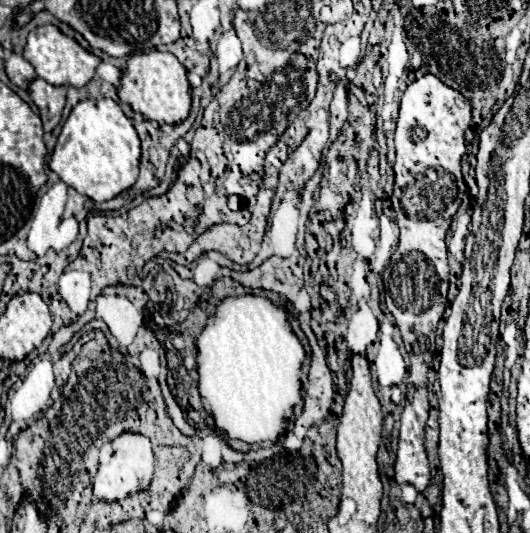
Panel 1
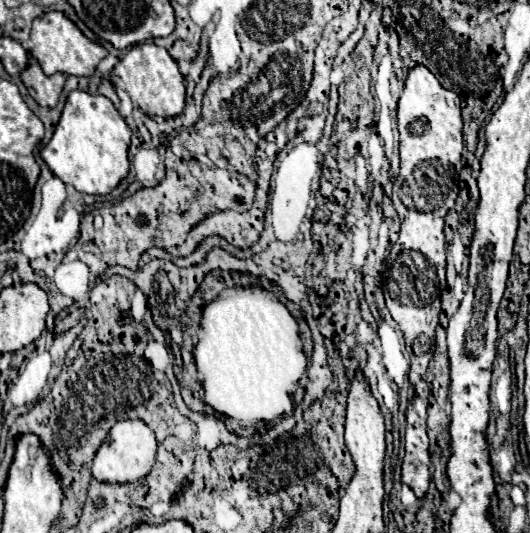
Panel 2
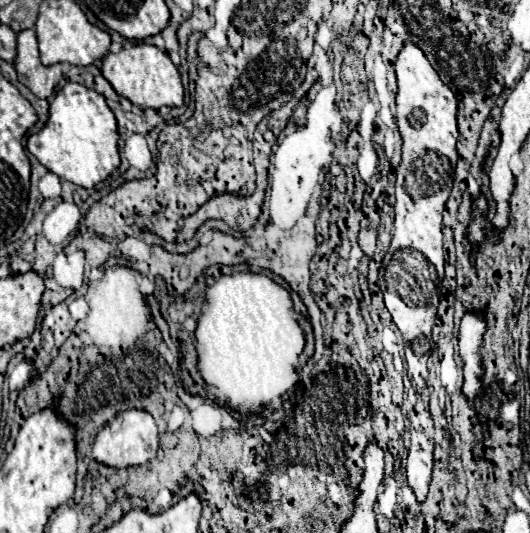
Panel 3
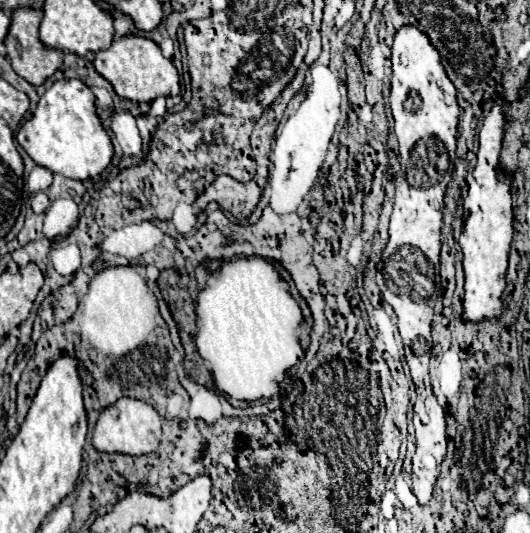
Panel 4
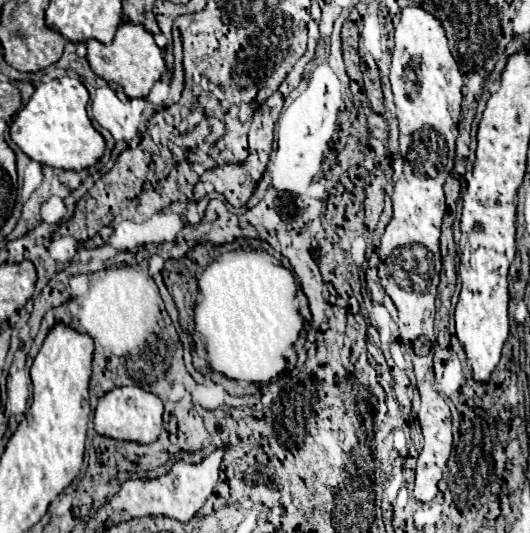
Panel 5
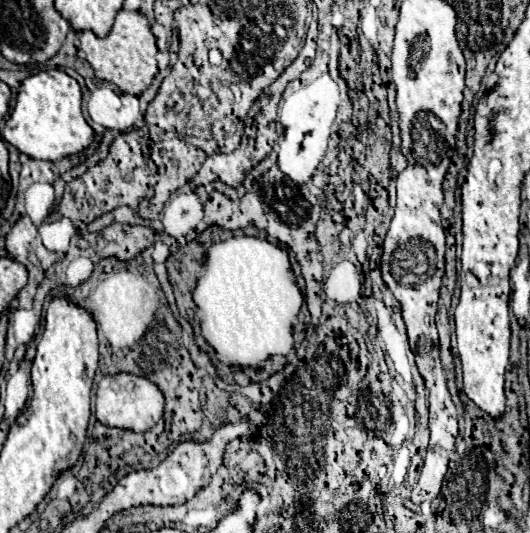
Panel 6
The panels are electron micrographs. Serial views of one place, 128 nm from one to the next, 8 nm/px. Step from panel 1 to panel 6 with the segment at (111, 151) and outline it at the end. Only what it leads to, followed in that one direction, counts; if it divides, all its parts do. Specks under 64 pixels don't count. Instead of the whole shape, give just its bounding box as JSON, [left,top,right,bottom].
[2,68,94,162]

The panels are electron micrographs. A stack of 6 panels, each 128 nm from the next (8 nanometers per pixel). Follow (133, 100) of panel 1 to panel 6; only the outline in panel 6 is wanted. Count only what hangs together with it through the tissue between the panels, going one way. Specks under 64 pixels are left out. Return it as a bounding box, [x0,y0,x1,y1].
[76,8,158,96]

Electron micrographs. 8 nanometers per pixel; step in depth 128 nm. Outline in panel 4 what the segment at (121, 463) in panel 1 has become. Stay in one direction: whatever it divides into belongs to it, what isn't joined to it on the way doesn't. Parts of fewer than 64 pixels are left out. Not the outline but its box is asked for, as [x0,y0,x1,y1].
[92,396,160,456]

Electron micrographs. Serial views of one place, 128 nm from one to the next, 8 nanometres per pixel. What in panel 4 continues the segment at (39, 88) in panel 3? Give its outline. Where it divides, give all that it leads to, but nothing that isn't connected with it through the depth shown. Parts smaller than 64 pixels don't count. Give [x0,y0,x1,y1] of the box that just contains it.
[4,6,64,84]

